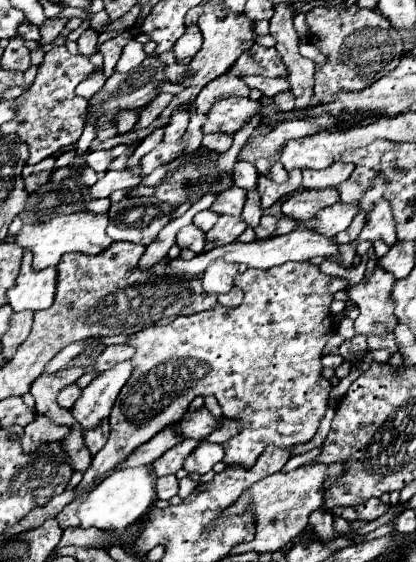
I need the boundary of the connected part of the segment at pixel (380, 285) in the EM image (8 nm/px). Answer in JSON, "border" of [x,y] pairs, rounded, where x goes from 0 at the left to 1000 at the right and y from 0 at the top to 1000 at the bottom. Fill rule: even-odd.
{"border":[[[904,466],[904,477],[889,495],[875,491],[861,505],[832,509],[827,520],[865,548],[865,562],[851,573],[861,594],[923,598],[928,587],[947,587],[947,580],[957,577],[947,562],[947,537],[938,530],[947,498],[952,495],[938,484],[918,480],[913,466]],[[904,573],[913,573],[923,584],[904,584]]]}

